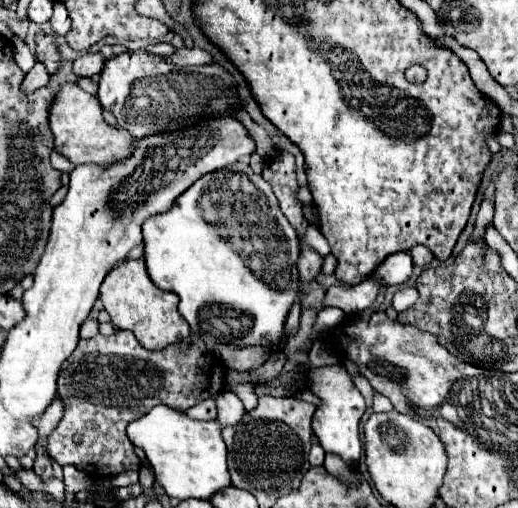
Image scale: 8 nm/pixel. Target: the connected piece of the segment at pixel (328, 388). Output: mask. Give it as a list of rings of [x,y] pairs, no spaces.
[[[343,364],[321,366],[309,372],[309,386],[315,396],[321,398],[321,406],[313,414],[313,432],[319,438],[325,452],[339,454],[349,466],[357,466],[361,456],[361,436],[359,436],[359,420],[365,414],[365,400],[355,388],[351,376],[347,374]]]

